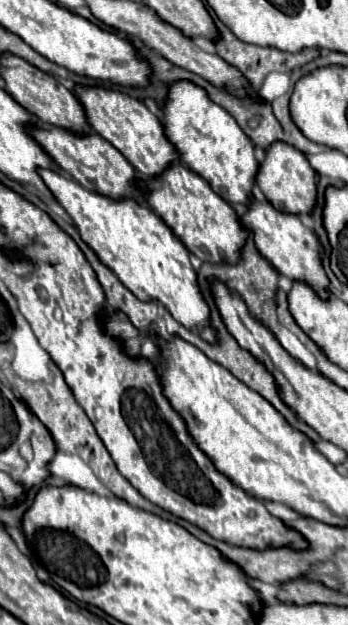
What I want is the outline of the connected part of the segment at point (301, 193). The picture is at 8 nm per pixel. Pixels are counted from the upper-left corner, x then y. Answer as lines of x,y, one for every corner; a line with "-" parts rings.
273,142
267,152
265,160
259,164
259,172
255,178
257,186
265,194
265,198
281,212
287,214
309,214
315,206
317,184
315,184
315,170
307,162
305,154
293,148
287,142

